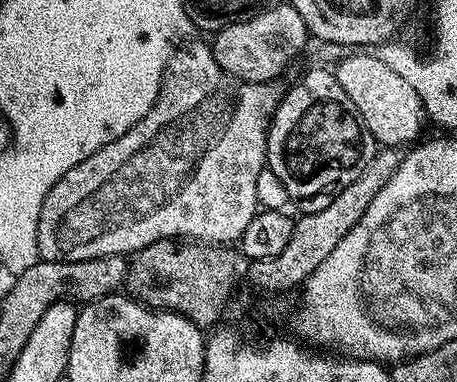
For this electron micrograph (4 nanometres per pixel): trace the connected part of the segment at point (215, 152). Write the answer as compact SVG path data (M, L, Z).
M209 43L189 44L179 47L166 67L160 94L152 110L148 110L148 114L144 114L144 118L136 122L136 126L132 126L128 134L120 134L120 138L96 150L92 158L84 158L80 166L68 170L68 174L64 174L64 178L60 178L60 182L56 182L52 190L48 190L48 198L44 198L44 206L40 206L40 222L38 223L38 254L41 259L80 262L105 256L126 256L139 252L141 248L147 248L152 242L171 238L185 238L190 242L223 246L230 246L241 241L244 230L248 230L248 222L252 222L252 218L260 210L256 198L256 178L260 178L260 170L267 167L266 134L270 131L270 121L273 120L274 112L278 108L280 88L278 92L279 85L274 82L247 84L244 80L236 80L216 62L213 47Z

